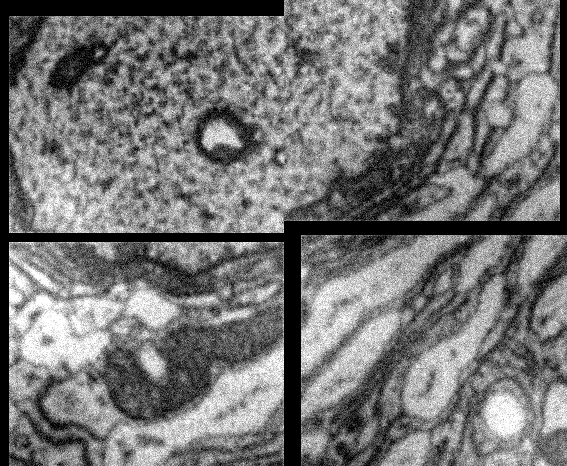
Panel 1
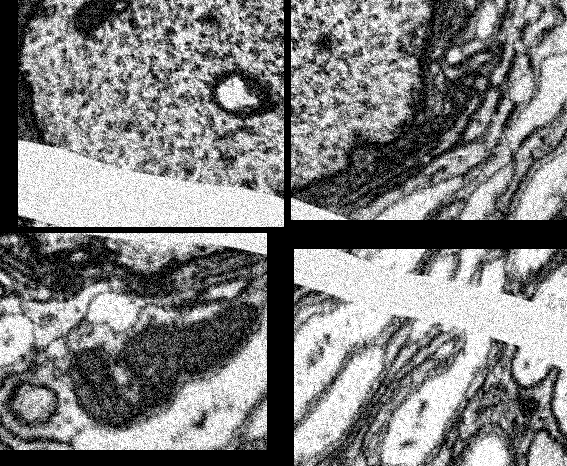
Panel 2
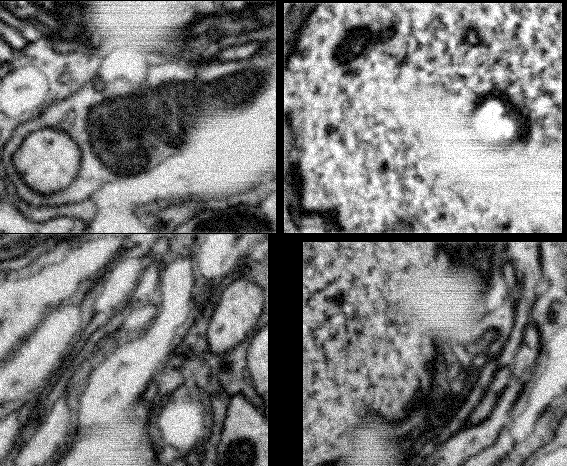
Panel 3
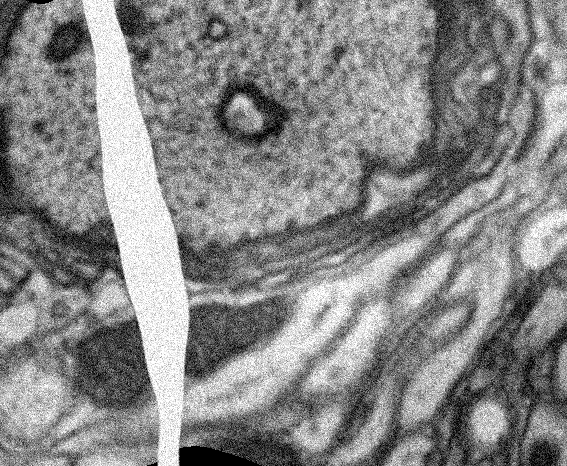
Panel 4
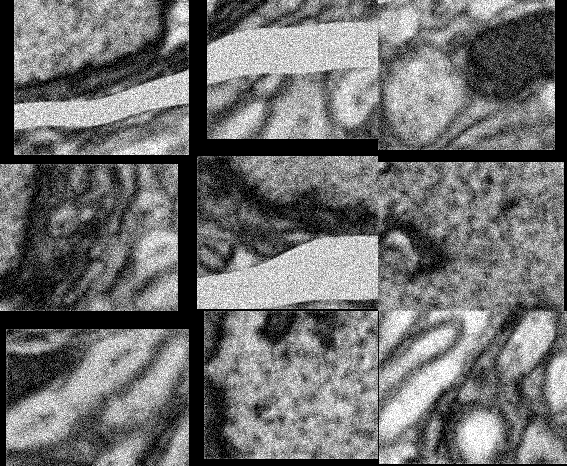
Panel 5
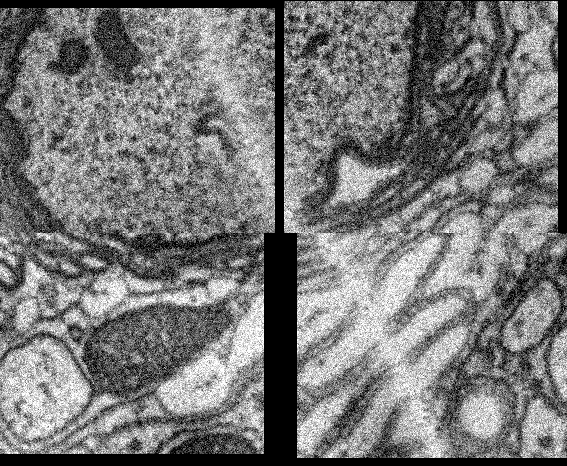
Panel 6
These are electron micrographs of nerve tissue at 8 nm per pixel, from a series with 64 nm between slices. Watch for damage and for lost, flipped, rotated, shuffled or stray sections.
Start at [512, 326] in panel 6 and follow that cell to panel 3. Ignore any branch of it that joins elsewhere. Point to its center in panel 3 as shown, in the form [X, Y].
[240, 308]

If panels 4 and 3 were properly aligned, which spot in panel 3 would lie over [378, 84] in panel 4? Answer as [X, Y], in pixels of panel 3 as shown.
[381, 329]

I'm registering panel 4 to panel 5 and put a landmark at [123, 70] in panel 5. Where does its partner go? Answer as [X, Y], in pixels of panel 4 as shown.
[324, 232]

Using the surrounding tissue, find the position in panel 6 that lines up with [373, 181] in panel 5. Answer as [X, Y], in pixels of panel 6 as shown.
[175, 232]

